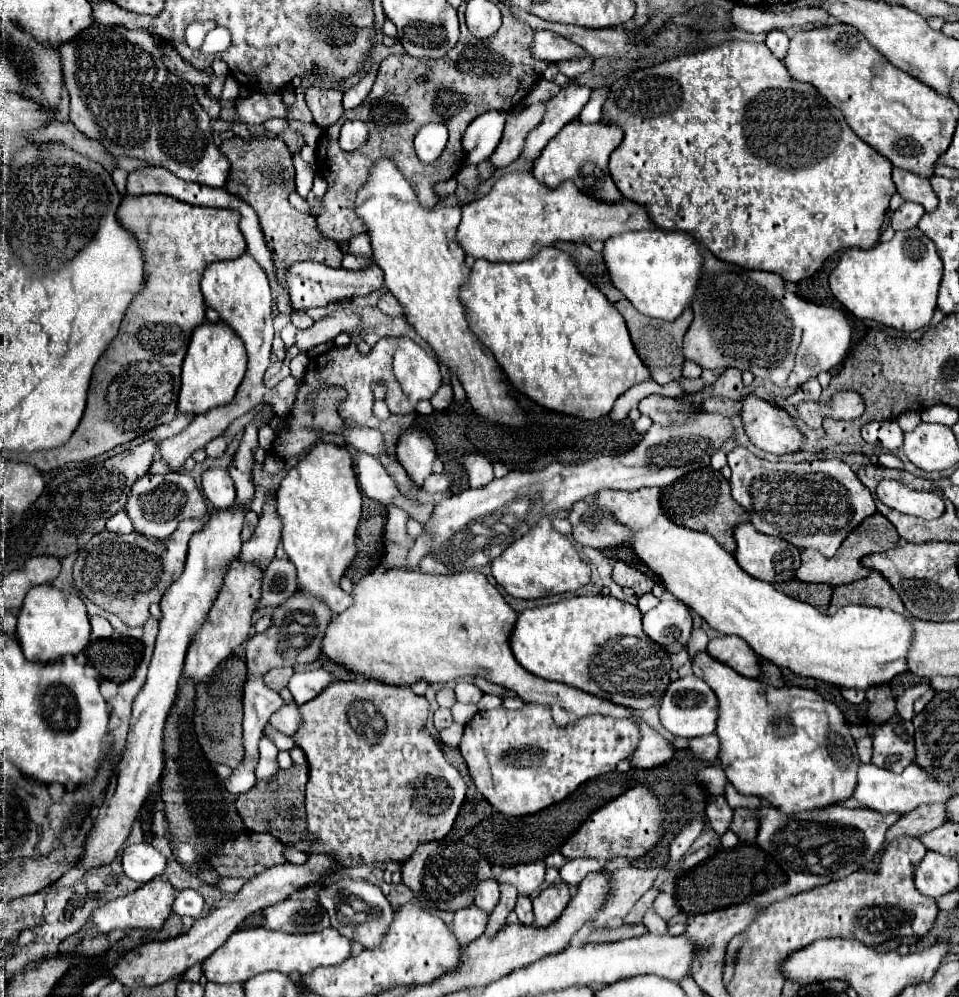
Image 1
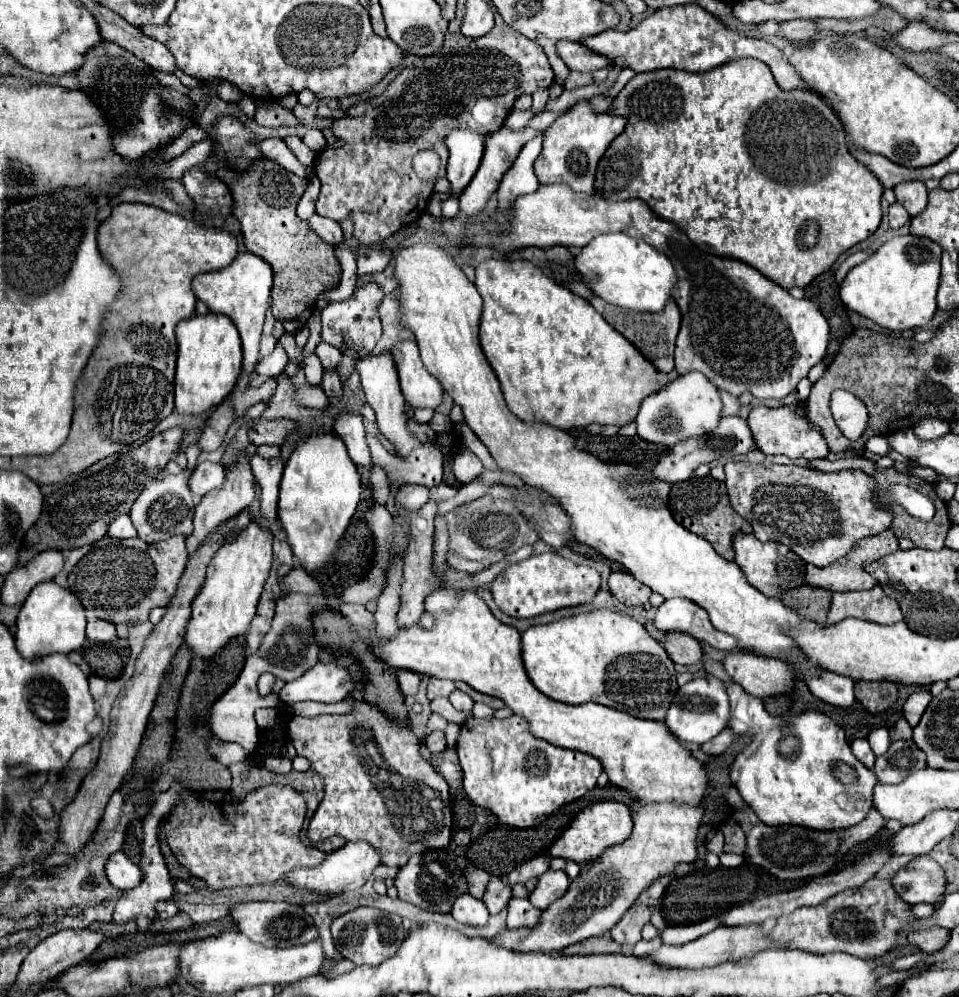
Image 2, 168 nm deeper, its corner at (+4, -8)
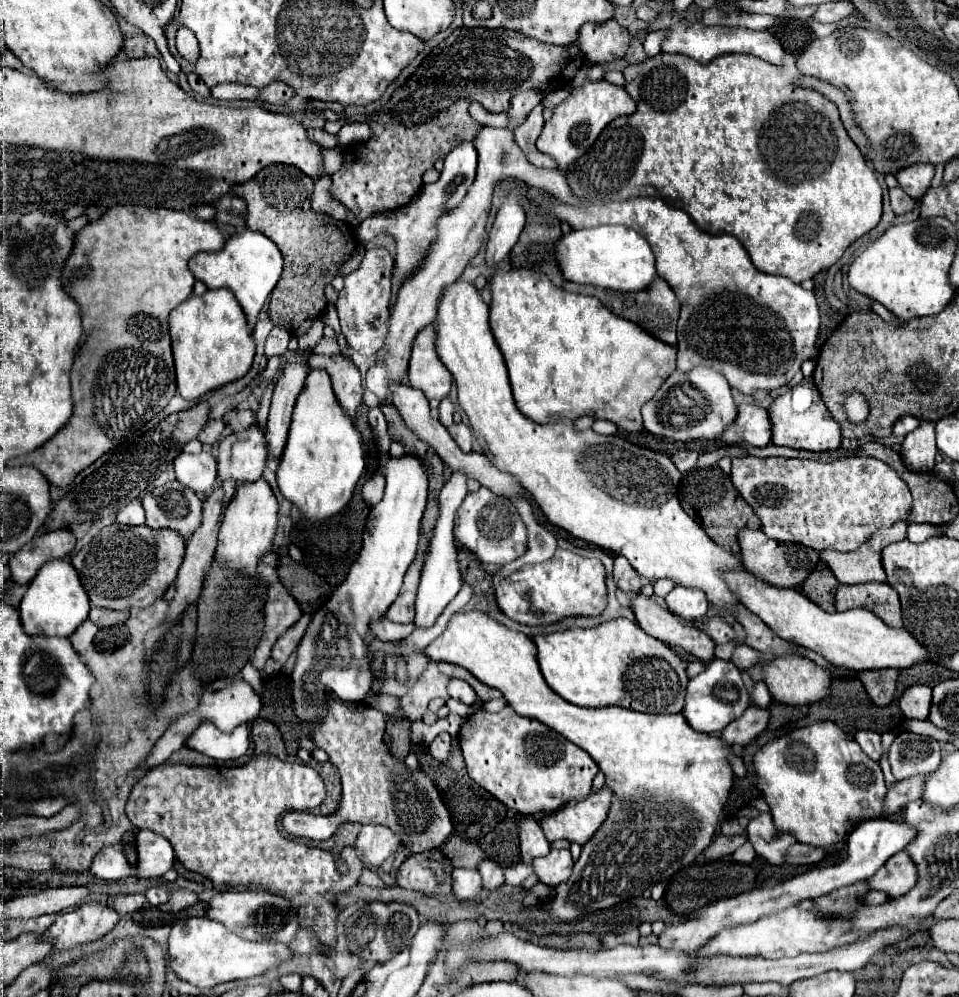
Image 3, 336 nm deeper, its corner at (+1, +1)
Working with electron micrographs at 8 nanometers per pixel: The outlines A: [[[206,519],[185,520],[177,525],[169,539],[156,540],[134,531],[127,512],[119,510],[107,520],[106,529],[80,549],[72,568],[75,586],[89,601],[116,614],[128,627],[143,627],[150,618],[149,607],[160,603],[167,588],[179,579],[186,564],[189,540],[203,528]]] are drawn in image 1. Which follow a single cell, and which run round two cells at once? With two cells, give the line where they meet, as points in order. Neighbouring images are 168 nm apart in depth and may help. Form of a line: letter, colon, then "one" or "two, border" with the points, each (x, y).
A: two, border (106, 529), (108, 528), (115, 533), (121, 534), (133, 531)

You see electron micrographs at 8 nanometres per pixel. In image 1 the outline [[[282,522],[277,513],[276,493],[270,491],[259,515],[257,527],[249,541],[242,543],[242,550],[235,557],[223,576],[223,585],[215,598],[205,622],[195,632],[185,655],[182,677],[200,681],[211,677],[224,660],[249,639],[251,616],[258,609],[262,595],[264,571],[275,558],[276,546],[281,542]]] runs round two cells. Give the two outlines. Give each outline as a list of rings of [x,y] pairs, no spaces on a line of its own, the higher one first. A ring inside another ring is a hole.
[[[270,491],[259,515],[257,527],[249,541],[242,543],[238,557],[242,562],[256,562],[266,570],[275,558],[276,546],[281,542],[282,522],[277,513],[276,493]]]
[[[235,557],[223,576],[223,585],[215,598],[205,622],[195,632],[185,655],[182,677],[200,681],[211,677],[224,660],[249,639],[251,616],[258,609],[262,595],[264,570],[256,562],[242,562]]]

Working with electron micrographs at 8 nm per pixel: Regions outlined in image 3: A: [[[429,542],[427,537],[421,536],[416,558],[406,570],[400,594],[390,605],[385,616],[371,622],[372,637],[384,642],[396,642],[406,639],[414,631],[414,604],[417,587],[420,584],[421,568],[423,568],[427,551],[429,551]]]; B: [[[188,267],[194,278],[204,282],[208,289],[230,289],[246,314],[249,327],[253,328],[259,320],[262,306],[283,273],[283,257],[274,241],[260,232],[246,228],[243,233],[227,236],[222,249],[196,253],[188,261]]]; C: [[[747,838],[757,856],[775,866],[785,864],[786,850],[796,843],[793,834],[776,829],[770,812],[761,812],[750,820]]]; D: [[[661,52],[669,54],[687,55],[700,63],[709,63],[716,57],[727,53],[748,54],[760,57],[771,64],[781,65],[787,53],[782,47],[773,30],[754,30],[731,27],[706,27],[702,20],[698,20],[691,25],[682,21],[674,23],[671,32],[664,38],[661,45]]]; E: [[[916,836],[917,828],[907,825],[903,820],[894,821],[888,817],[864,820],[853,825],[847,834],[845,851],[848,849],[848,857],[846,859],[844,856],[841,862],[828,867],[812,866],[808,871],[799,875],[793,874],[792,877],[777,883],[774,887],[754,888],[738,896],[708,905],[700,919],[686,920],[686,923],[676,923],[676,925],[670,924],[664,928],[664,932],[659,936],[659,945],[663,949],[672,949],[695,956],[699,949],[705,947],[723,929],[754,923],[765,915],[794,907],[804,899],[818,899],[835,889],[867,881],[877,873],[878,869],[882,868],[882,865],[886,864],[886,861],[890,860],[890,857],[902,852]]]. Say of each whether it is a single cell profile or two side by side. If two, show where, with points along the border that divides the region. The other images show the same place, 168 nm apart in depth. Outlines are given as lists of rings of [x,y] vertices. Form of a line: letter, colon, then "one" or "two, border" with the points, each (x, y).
A: two, border (385, 616), (398, 623), (412, 623)
B: one
C: one
D: one
E: one

